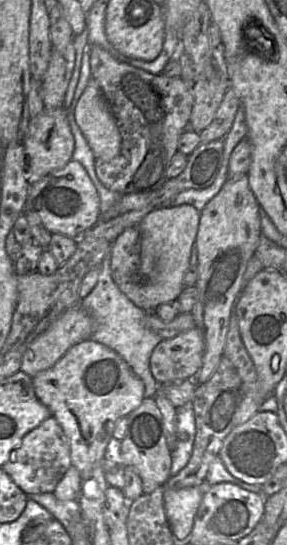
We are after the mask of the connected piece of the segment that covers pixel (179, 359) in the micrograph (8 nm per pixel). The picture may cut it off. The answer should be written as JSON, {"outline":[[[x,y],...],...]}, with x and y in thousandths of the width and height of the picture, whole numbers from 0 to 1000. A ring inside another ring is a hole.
{"outline":[[[690,602],[568,622],[526,650],[533,692],[561,708],[676,695],[700,673],[711,640],[707,611]]]}

